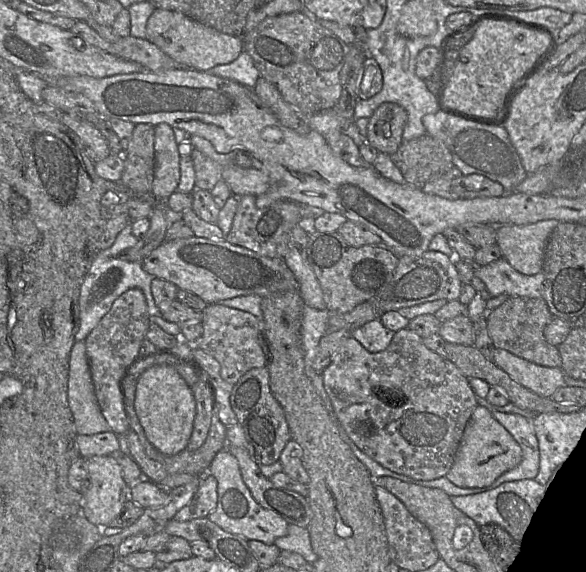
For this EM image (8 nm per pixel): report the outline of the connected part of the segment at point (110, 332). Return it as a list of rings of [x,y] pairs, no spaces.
[[[133,288],[124,292],[114,301],[110,310],[84,340],[100,410],[110,431],[117,435],[125,435],[129,429],[121,381],[129,366],[140,357],[140,346],[146,339],[149,325],[150,316],[145,296],[140,289]]]

